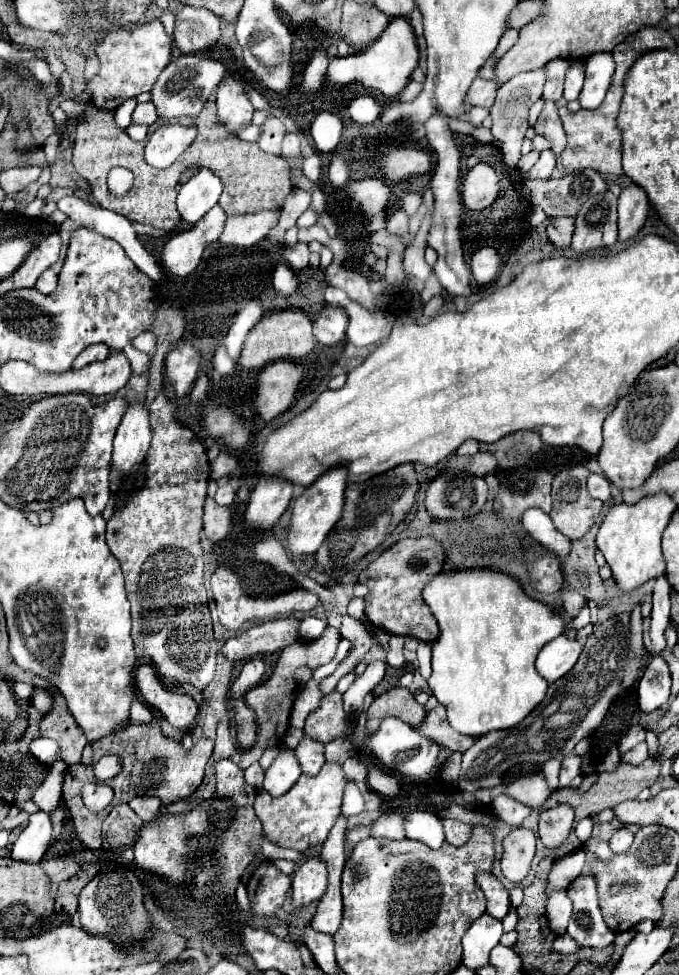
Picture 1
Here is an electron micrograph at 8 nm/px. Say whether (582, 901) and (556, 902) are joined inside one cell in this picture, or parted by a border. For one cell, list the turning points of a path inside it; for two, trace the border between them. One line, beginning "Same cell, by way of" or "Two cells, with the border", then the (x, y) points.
Two cells, with the border (566, 890), (567, 895), (571, 898), (572, 901), (572, 917), (568, 928), (566, 928), (566, 933)

